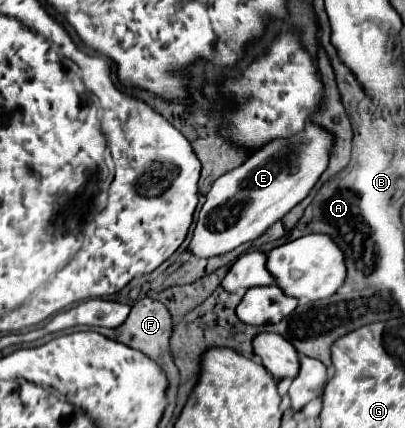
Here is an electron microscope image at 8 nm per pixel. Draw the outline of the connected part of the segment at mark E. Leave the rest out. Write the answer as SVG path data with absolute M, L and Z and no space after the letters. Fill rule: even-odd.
M308 120L300 134L272 140L268 146L254 152L244 164L220 176L206 194L188 252L196 258L214 258L260 238L274 222L282 220L308 196L328 168L334 142L334 132ZM294 166L298 172L292 172Z

